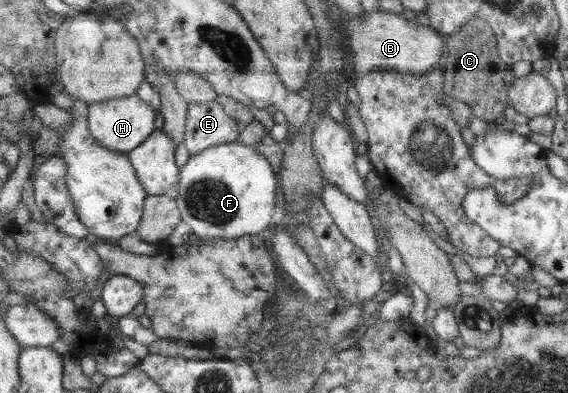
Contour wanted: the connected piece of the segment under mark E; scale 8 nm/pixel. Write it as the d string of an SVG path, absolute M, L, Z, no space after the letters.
M217 101L189 104L184 144L191 155L222 143L237 142L241 131L242 126Z

